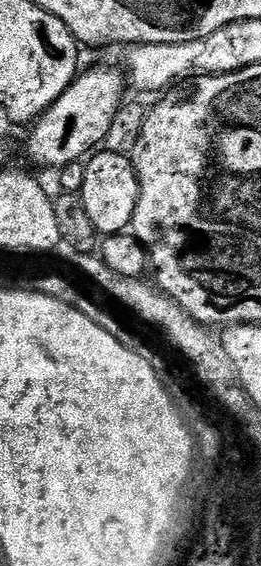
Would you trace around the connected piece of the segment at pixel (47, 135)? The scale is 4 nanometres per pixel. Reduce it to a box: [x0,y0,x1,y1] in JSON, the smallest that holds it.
[26,68,128,170]

